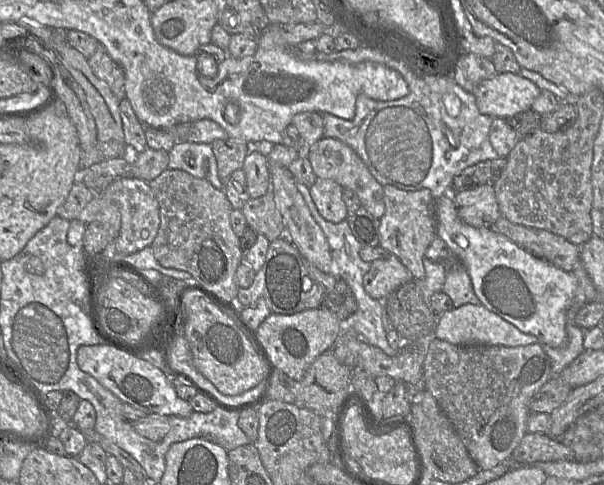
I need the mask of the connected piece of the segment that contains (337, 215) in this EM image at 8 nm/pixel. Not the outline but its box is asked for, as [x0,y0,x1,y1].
[309,178,347,223]

